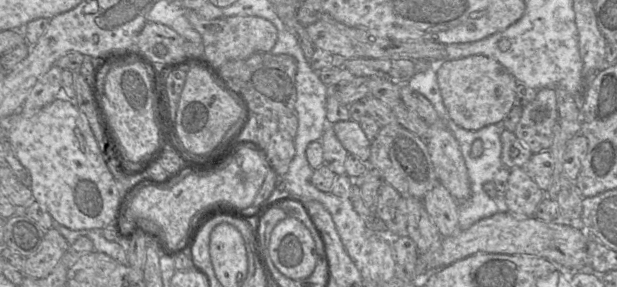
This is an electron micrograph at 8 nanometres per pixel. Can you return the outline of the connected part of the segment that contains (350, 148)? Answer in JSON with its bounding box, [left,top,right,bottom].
[332,119,371,163]

